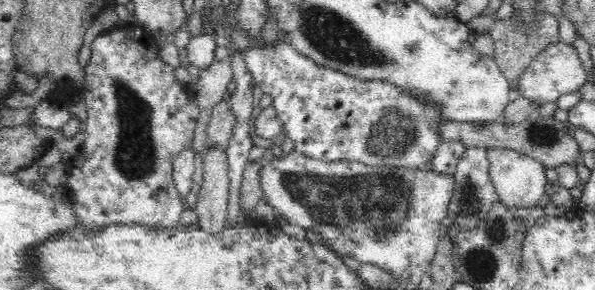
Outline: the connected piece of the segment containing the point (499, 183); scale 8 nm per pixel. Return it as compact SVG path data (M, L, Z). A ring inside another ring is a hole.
M493 149L487 153L489 176L500 202L510 208L530 208L539 205L547 187L546 167L539 161L514 150Z

